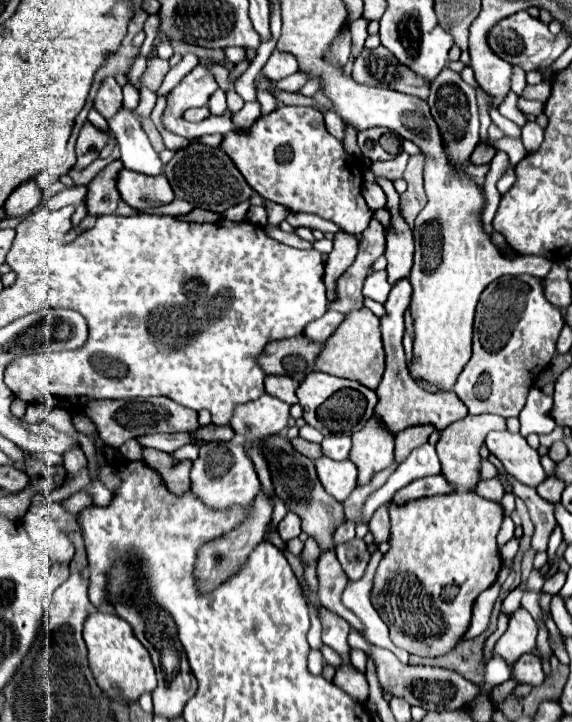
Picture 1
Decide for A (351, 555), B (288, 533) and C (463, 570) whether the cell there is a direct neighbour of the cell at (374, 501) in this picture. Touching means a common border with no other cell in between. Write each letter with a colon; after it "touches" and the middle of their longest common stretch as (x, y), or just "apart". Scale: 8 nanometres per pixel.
A: apart
B: apart
C: touches (438, 458)

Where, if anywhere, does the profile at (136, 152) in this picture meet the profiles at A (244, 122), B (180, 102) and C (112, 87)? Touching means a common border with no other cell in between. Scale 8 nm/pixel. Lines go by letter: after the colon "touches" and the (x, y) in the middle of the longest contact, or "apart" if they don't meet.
A: apart
B: apart
C: touches (116, 113)

